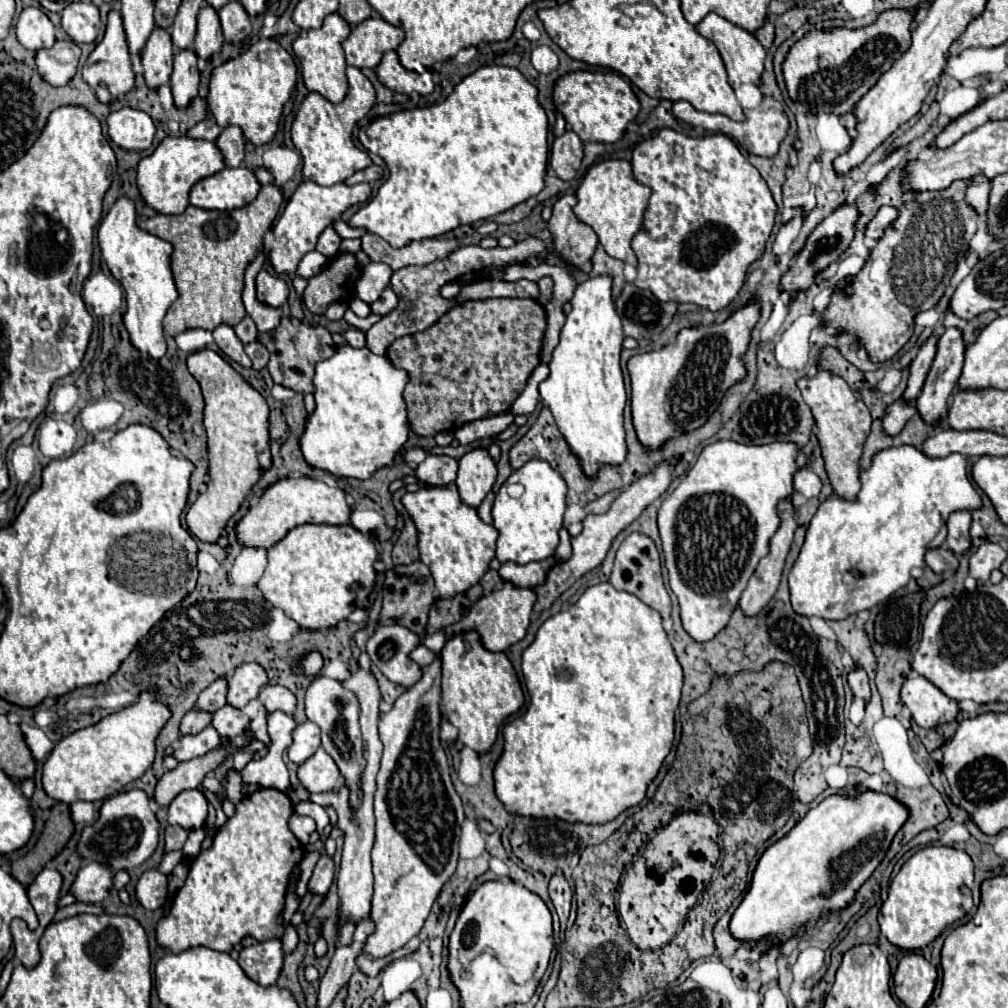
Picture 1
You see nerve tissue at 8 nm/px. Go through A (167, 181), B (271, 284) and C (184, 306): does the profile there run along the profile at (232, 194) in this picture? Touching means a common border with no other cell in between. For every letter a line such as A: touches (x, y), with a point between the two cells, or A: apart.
A: touches (200, 180)
B: apart
C: touches (225, 210)

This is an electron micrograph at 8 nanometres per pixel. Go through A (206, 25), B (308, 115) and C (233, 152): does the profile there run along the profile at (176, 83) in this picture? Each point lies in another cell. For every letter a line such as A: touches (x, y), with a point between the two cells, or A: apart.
A: touches (195, 55)
B: apart
C: apart

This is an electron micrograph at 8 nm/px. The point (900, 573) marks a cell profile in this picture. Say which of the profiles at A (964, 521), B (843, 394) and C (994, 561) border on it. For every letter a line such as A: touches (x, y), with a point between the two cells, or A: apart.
A: touches (947, 520)
B: touches (858, 491)
C: apart

